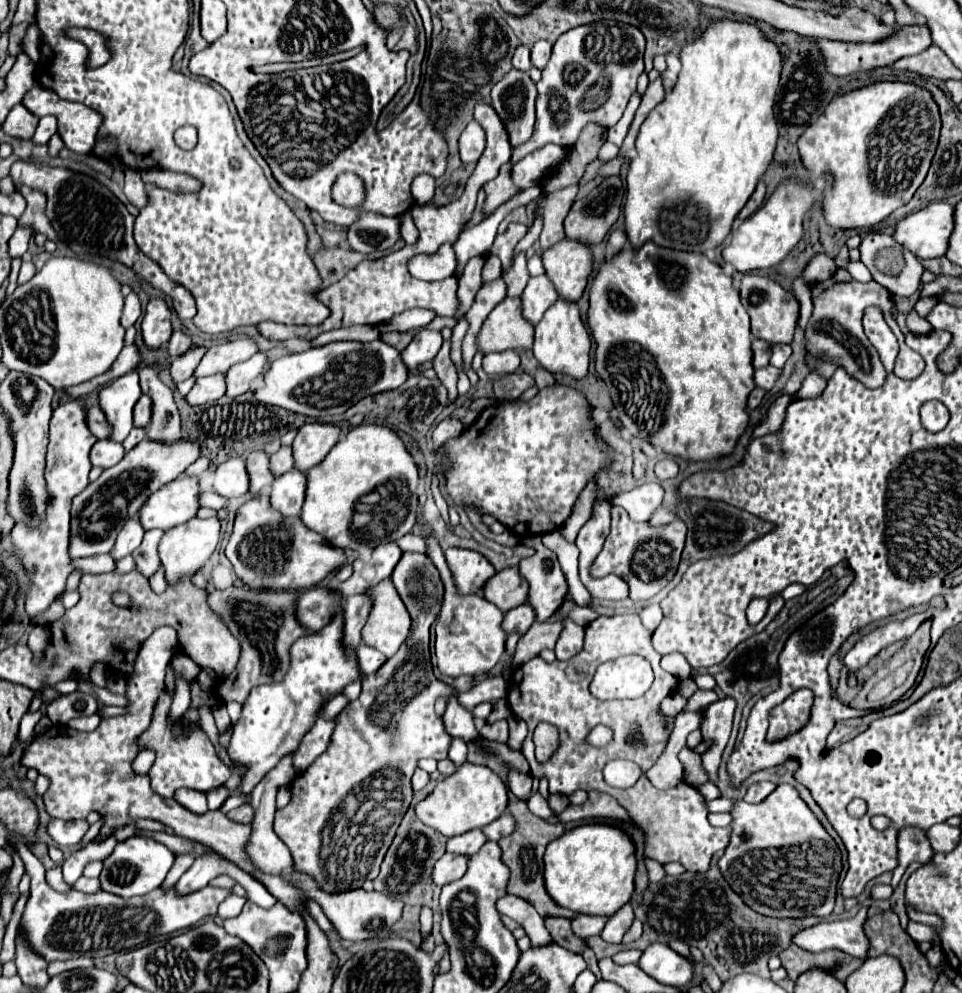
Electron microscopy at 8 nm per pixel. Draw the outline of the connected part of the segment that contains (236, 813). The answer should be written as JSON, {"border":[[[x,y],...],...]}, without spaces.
{"border":[[[249,804],[235,808],[235,810],[227,812],[227,818],[233,822],[239,822],[239,824],[251,824],[253,822],[253,808]]]}

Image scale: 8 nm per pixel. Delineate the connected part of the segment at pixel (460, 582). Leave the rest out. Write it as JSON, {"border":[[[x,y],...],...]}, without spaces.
{"border":[[[449,548],[445,552],[445,560],[459,594],[477,594],[495,574],[495,568],[481,554],[471,550]]]}

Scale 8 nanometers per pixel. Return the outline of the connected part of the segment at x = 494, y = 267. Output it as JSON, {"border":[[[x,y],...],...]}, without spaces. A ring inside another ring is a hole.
{"border":[[[487,254],[485,256],[485,266],[483,266],[483,282],[489,282],[489,280],[495,280],[501,276],[501,260],[493,254]]]}

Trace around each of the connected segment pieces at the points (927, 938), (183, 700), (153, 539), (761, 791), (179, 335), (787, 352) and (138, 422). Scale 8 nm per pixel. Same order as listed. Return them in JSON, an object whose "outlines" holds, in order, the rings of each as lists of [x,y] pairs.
{"outlines":[[[[909,922],[907,934],[909,934],[917,944],[921,944],[921,942],[933,944],[935,938],[937,938],[937,932],[935,932],[933,926],[929,926],[929,924],[919,924],[919,922]]],[[[179,682],[177,684],[177,692],[175,692],[175,698],[173,698],[173,704],[171,704],[171,710],[169,710],[169,718],[179,718],[187,708],[189,708],[189,686],[185,686],[185,682]]],[[[147,530],[141,546],[133,552],[133,558],[137,562],[137,570],[145,574],[147,578],[159,568],[159,556],[157,556],[157,546],[163,536],[163,530]]],[[[757,782],[757,784],[751,784],[743,800],[749,802],[749,804],[759,804],[759,802],[763,802],[775,788],[777,788],[777,786],[775,786],[773,782]]],[[[175,330],[173,336],[171,336],[171,340],[169,340],[169,354],[171,354],[171,358],[181,356],[185,350],[191,348],[191,344],[193,342],[191,342],[191,338],[187,334],[183,334],[181,330]]],[[[775,344],[773,346],[773,354],[771,354],[771,364],[777,368],[783,368],[785,362],[791,356],[791,346],[789,344]]],[[[141,396],[135,404],[135,412],[133,412],[133,422],[135,426],[147,426],[149,420],[151,420],[151,410],[153,410],[153,404],[151,404],[151,398],[149,396]]]]}

